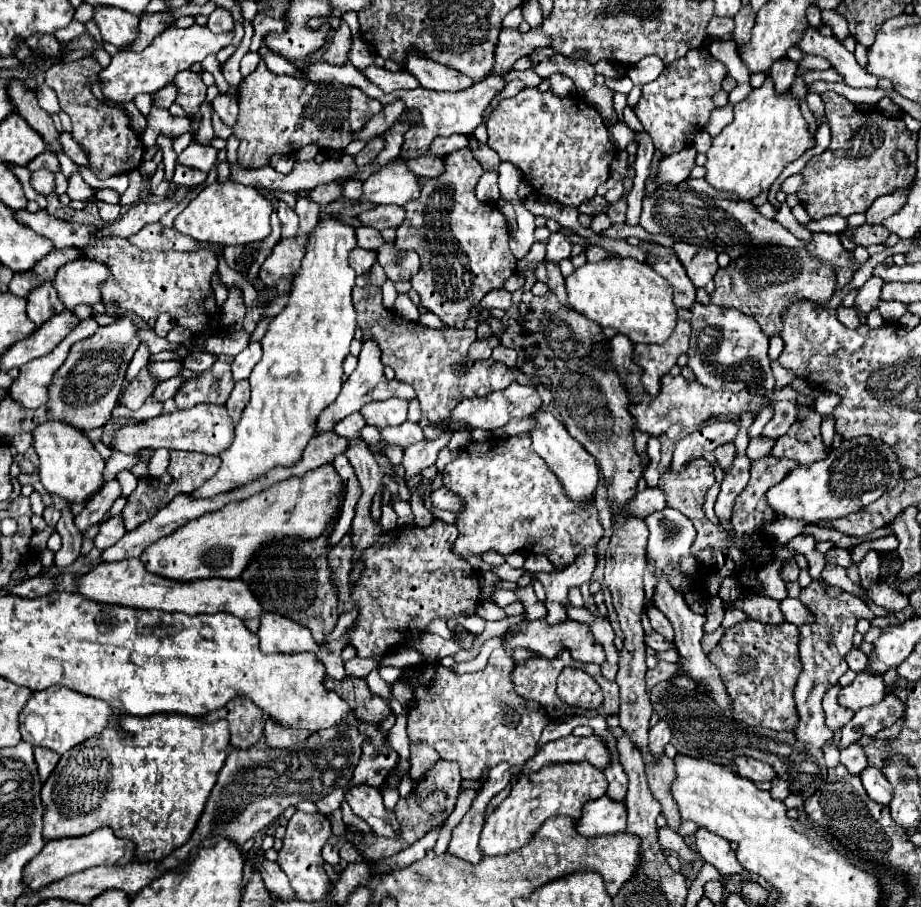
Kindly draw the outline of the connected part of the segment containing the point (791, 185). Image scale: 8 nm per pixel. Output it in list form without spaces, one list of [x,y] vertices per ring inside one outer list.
[[[792,175],[792,177],[788,177],[788,179],[784,179],[784,181],[782,181],[780,191],[784,191],[786,195],[796,193],[796,191],[798,191],[798,187],[800,187],[800,183],[802,183],[802,175]]]

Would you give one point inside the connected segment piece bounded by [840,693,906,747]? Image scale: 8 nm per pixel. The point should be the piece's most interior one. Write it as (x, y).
(867, 722)

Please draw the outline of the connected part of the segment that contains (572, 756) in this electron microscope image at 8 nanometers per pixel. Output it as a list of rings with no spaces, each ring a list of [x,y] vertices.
[[[598,735],[590,737],[562,737],[558,741],[546,743],[538,753],[526,761],[524,773],[538,771],[546,763],[576,763],[576,761],[588,761],[598,769],[606,769],[610,765],[610,751],[606,751],[606,743],[598,739]]]

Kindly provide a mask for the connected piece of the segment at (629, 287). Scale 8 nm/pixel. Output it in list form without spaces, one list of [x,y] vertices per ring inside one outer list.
[[[604,259],[598,263],[586,263],[578,267],[568,279],[566,279],[566,291],[568,291],[568,303],[582,315],[586,315],[590,321],[596,321],[600,327],[612,327],[620,333],[624,333],[632,343],[664,343],[670,333],[676,327],[676,305],[672,301],[672,289],[666,283],[664,277],[660,277],[648,263],[638,263],[636,259]]]

